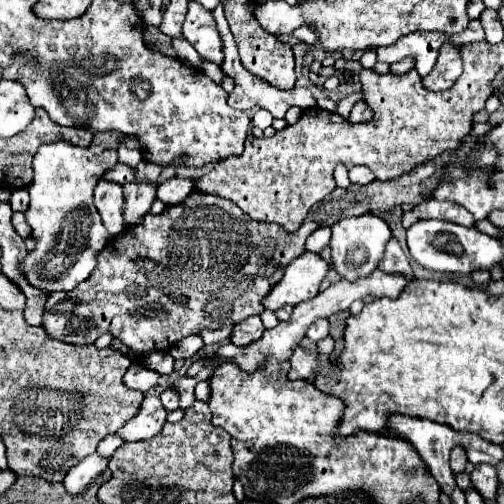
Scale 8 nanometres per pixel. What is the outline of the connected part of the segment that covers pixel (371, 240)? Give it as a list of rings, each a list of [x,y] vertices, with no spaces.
[[[364,213],[360,217],[348,217],[332,225],[332,239],[330,239],[330,249],[332,249],[332,267],[334,271],[348,281],[356,281],[362,277],[368,277],[380,263],[386,251],[386,243],[392,239],[392,231],[386,225],[386,221],[378,215]]]

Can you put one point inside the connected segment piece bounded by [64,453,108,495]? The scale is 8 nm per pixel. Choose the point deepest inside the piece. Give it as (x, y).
(80, 477)

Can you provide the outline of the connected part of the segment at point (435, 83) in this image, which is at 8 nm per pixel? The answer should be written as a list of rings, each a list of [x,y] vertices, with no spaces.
[[[444,43],[438,53],[438,61],[434,69],[422,78],[426,89],[430,91],[444,91],[444,87],[452,87],[452,83],[460,77],[462,73],[462,57],[460,57],[460,47],[454,43]]]

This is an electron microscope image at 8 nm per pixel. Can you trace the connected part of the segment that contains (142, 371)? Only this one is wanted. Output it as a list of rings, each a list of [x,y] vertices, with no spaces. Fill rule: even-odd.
[[[130,365],[130,369],[124,375],[124,383],[130,389],[136,389],[136,391],[140,391],[144,395],[158,385],[158,379],[160,379],[160,375],[156,371],[146,369],[142,365]]]

